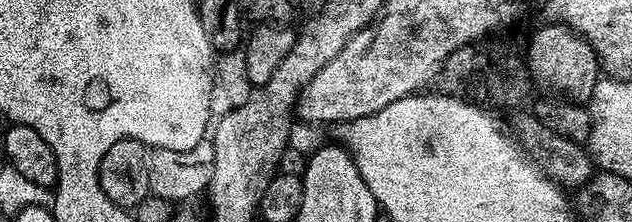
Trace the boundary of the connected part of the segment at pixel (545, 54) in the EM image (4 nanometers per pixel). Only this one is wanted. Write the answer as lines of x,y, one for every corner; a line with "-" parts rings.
552,21
544,24
529,39
529,57
527,56
527,71
534,80
542,79
549,87
562,91
569,101
588,101
593,96
593,90
599,78
597,58
591,45
582,35
576,35
564,23

